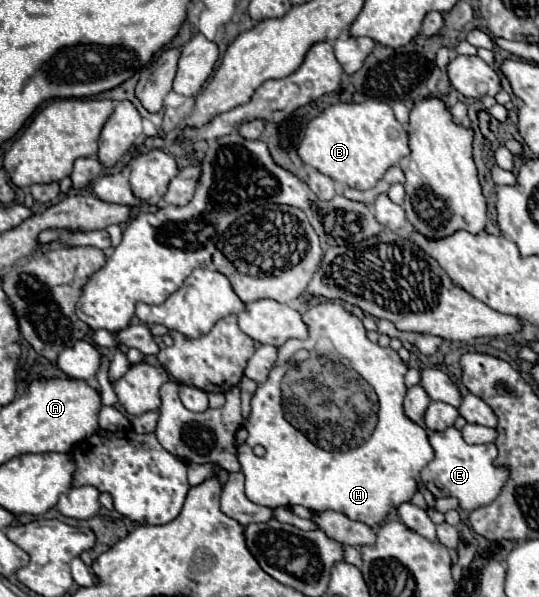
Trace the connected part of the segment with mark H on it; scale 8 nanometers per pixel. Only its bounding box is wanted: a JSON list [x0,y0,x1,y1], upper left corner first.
[238,301,434,527]

